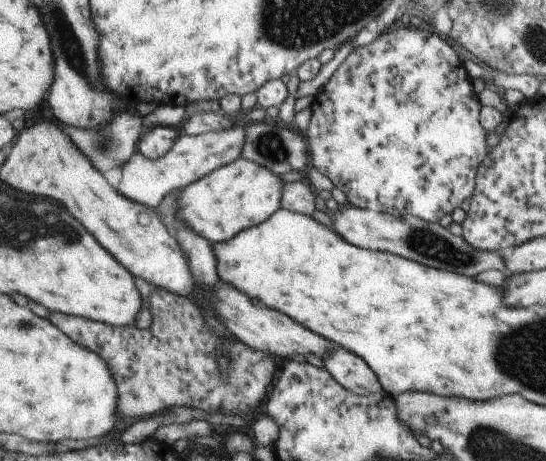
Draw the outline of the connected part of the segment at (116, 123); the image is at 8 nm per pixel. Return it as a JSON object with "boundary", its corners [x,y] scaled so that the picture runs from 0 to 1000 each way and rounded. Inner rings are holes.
{"boundary":[[[233,243],[223,249],[207,254],[196,271],[181,271],[170,280],[137,280],[137,275],[119,275],[119,289],[130,297],[134,315],[141,321],[159,345],[170,354],[170,362],[185,375],[203,371],[203,367],[218,367],[249,328],[253,306],[258,297],[262,275],[262,252],[253,252]]]}

